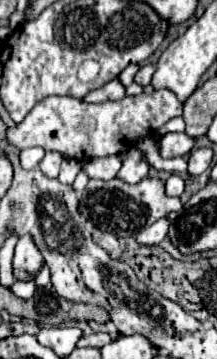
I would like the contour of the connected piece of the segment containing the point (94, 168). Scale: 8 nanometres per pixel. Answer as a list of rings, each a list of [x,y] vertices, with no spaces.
[[[106,156],[106,158],[90,158],[90,160],[84,160],[84,172],[90,176],[90,178],[100,178],[100,180],[112,180],[118,170],[122,168],[122,160],[118,160],[118,156]]]

